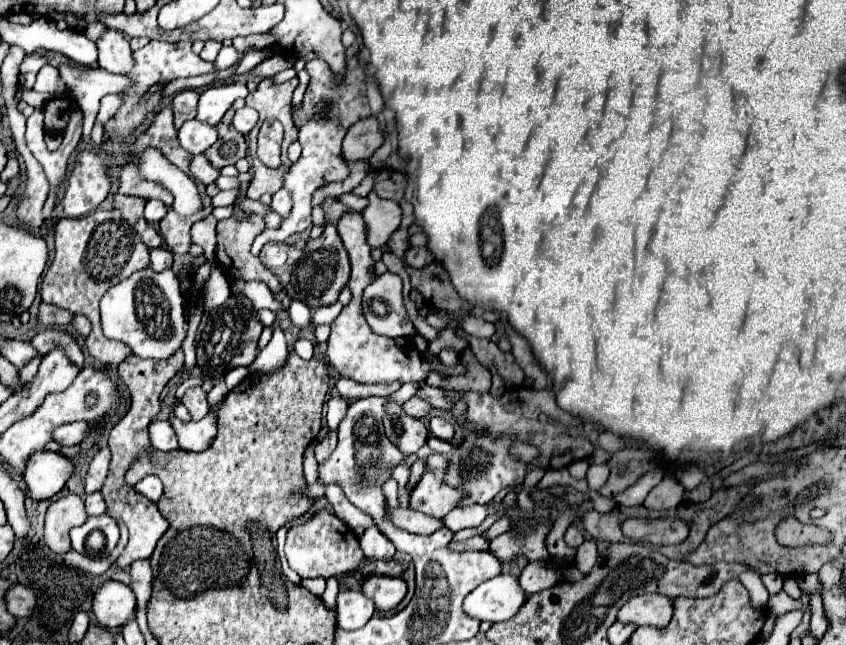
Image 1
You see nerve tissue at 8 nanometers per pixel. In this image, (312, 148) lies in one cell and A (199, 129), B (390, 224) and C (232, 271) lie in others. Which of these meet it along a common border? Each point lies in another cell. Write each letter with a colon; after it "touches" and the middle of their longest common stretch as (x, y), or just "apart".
A: apart
B: apart
C: touches (252, 242)

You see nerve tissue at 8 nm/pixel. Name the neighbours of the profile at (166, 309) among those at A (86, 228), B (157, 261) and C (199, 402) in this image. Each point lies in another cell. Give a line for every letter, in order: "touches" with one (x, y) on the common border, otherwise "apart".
A: touches (99, 315)
B: touches (158, 271)
C: apart

